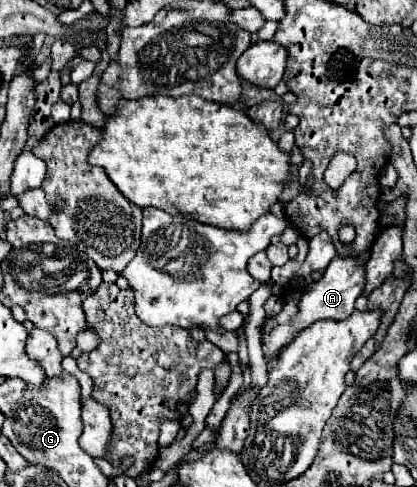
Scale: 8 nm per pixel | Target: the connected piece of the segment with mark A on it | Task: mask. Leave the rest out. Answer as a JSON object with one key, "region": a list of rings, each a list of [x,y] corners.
{"region":[[[345,255],[345,257],[335,257],[331,261],[331,265],[325,269],[323,277],[317,283],[311,283],[305,287],[301,301],[299,301],[299,315],[291,325],[279,325],[275,327],[271,333],[263,333],[261,341],[263,341],[263,351],[265,357],[269,357],[271,353],[283,349],[285,345],[291,343],[291,339],[297,337],[299,331],[303,331],[303,327],[311,325],[313,321],[321,321],[321,319],[345,319],[353,313],[355,309],[355,299],[365,291],[365,263],[361,263],[359,255]]]}

